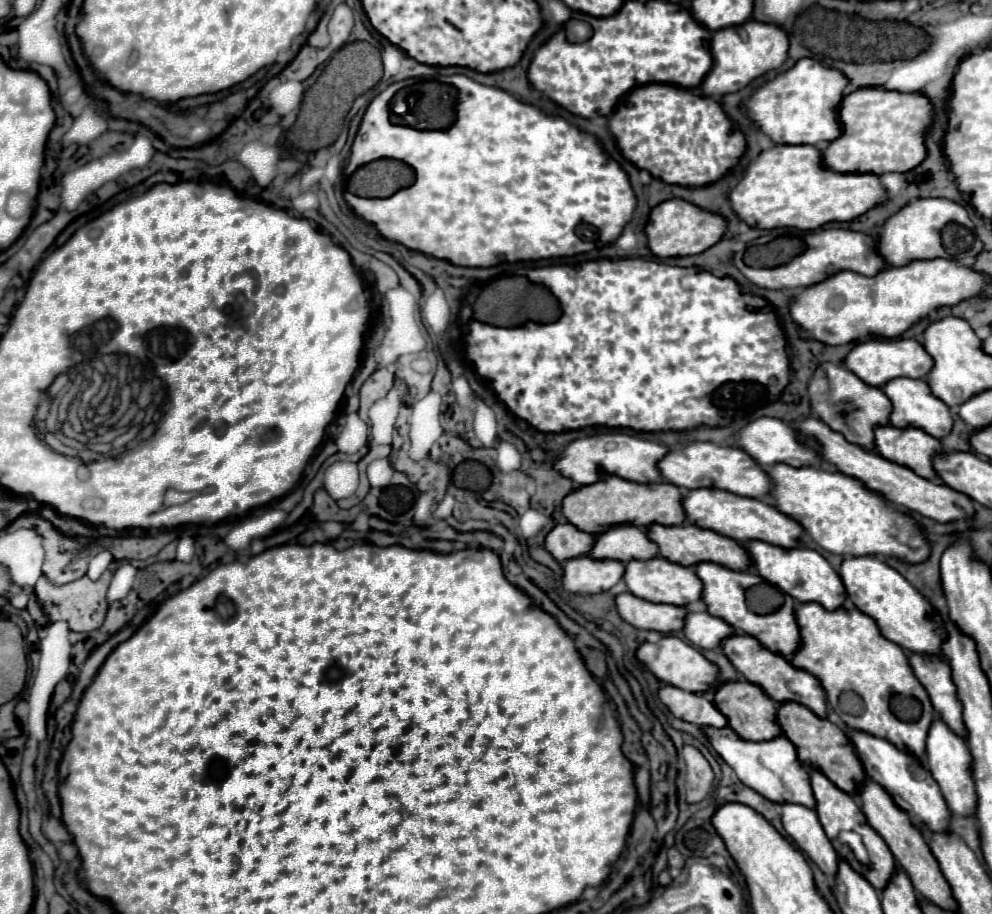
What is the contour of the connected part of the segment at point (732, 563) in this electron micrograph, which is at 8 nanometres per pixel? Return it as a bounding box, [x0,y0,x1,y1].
[648,525,754,571]

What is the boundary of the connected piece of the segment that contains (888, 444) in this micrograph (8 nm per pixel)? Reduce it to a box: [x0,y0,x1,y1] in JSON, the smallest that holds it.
[876,425,944,483]

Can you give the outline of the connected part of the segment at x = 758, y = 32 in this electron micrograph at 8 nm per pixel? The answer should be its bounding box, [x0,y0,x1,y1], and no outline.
[702,19,788,97]

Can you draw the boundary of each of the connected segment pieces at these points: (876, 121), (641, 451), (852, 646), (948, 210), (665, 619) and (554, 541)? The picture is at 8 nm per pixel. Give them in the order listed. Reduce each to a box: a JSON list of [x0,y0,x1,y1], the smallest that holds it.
[[824,87,934,173],[558,431,668,487],[792,603,934,759],[878,199,974,267],[616,593,688,633],[544,523,596,563]]

